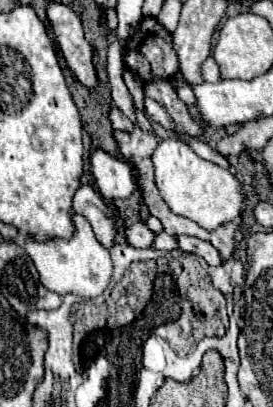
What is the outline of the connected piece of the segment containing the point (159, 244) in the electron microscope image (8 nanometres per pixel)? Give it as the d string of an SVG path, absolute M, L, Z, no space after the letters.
M159 232L151 244L155 250L175 250L175 236L169 236L167 232Z

